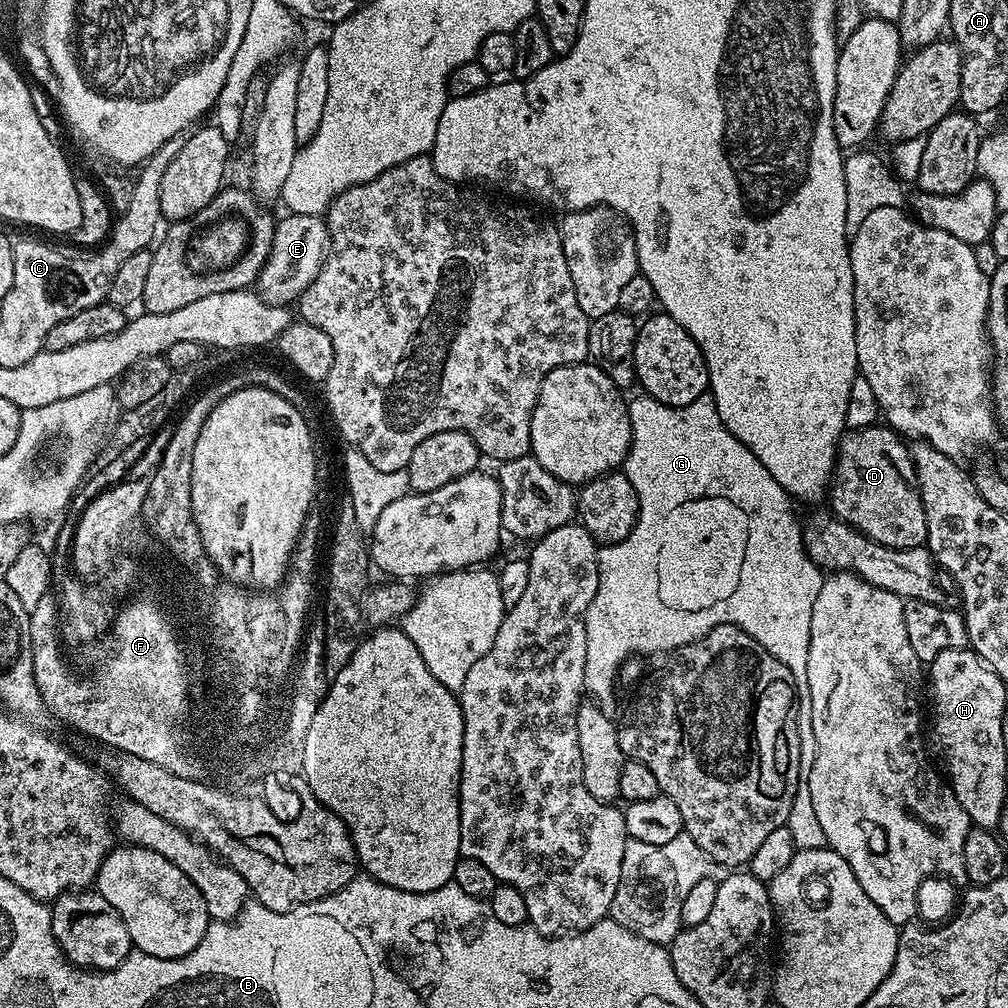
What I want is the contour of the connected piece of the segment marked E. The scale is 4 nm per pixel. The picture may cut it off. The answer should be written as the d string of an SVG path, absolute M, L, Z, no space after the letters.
M284 214L276 220L274 230L274 242L260 271L260 277L256 279L255 287L258 294L267 304L288 306L299 301L303 292L314 282L318 270L324 264L324 258L328 255L328 226L319 216L310 214Z

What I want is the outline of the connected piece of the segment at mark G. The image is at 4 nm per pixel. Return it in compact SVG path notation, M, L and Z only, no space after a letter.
M639 394L640 396L631 397L628 400L628 413L630 414L630 422L632 423L632 445L628 447L628 458L622 465L622 471L628 476L630 482L633 483L634 490L637 491L638 506L640 509L637 514L637 521L634 522L634 528L630 532L629 536L624 538L622 542L617 544L605 544L600 548L598 554L598 590L594 594L594 602L590 602L590 606L586 610L584 615L584 621L586 622L586 670L584 671L584 686L589 696L595 703L601 706L608 706L611 702L612 695L616 692L616 676L618 680L618 673L623 669L626 661L633 654L640 654L636 652L664 652L663 654L671 653L673 650L686 646L690 642L694 642L698 638L702 638L710 630L714 630L718 626L723 624L737 624L742 630L746 630L746 634L750 634L763 646L766 650L770 650L770 654L774 654L774 658L778 658L778 662L782 662L782 666L786 666L790 670L794 681L794 687L796 690L796 706L794 709L794 715L796 718L796 729L798 730L798 742L800 743L800 765L798 766L798 790L794 794L794 806L790 810L788 815L787 828L790 830L790 836L794 838L794 846L797 850L818 850L819 848L828 847L826 842L826 834L822 831L822 825L818 823L818 817L814 814L814 801L810 799L810 774L814 771L814 758L818 754L818 742L814 738L814 718L812 717L812 707L810 706L810 681L806 679L806 665L808 659L810 659L810 614L814 614L814 602L818 599L818 590L822 590L826 576L825 573L809 558L806 551L806 536L802 531L800 532L800 524L796 521L796 512L792 509L794 505L793 497L789 496L786 489L782 486L778 486L778 482L774 482L774 474L770 474L770 470L766 470L766 466L762 466L762 462L758 462L758 458L754 458L754 454L750 454L750 450L746 446L742 446L742 442L738 442L738 438L734 438L734 434L730 434L730 430L726 430L726 426L722 422L722 418L718 418L718 410L714 406L711 395L705 394L697 398L694 402L690 402L686 406L670 406L669 404L663 404L658 402L653 396L647 394Z

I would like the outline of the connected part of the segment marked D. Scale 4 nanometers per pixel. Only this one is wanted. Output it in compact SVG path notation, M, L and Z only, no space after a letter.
M873 426L845 431L836 449L836 466L830 481L830 500L835 519L869 536L887 548L919 548L927 541L926 510L922 506L920 489L916 486L916 465L912 462L912 449L905 437L896 429Z

